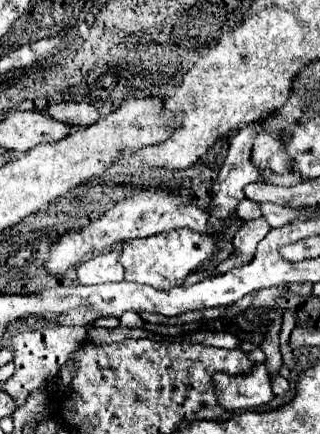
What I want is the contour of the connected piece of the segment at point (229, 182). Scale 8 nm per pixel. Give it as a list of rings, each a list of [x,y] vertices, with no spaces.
[[[250,123],[248,127],[240,129],[232,139],[230,139],[230,147],[228,147],[228,155],[226,155],[226,161],[220,169],[220,175],[212,187],[212,205],[216,207],[216,211],[212,211],[212,223],[220,225],[222,219],[230,217],[232,211],[236,209],[238,201],[244,199],[244,185],[248,183],[256,183],[260,181],[260,171],[258,171],[258,165],[252,163],[252,145],[254,145],[254,139],[256,139],[256,125]]]

